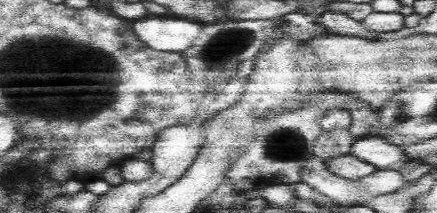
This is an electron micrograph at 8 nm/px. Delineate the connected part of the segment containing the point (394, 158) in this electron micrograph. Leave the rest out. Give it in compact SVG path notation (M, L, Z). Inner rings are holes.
M363 136L357 139L351 153L368 164L378 168L396 168L398 162L404 162L403 149L379 136Z

